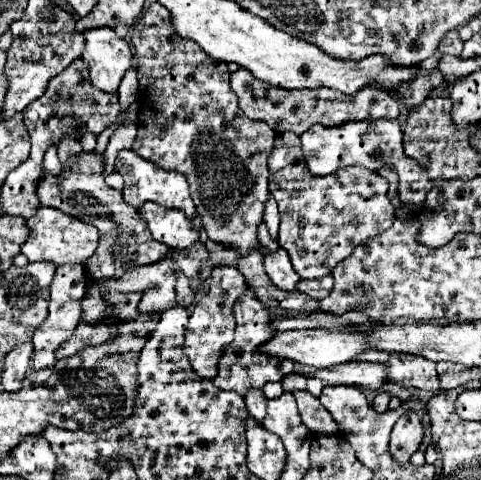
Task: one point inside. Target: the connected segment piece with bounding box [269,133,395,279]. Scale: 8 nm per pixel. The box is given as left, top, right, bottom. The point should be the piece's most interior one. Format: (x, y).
(323, 219)

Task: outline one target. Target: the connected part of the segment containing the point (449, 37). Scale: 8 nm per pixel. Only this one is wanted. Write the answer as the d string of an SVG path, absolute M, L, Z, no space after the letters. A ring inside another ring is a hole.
M449 31L443 39L441 39L441 45L439 45L439 51L441 53L451 53L455 57L461 55L461 49L463 49L463 41L459 37L457 31Z

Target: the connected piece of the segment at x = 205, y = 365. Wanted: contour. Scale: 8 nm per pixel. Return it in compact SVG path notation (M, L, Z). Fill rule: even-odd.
M213 265L213 273L211 273L211 279L209 279L209 281L211 281L211 283L209 283L209 291L195 303L193 313L191 313L191 317L189 317L189 325L187 325L187 329L185 329L185 347L183 347L183 351L185 351L187 359L191 361L193 371L197 371L201 377L213 379L213 377L217 377L217 361L219 361L221 355L225 353L223 349L233 341L235 325L231 325L231 321L233 321L233 311L231 311L231 309L233 309L235 299L245 291L245 277L243 277L237 269L233 269L233 267L229 267L229 265Z

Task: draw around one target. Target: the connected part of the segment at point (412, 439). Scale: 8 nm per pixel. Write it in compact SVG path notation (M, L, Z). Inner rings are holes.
M407 411L399 417L391 433L391 455L399 463L409 463L411 455L423 441L423 423L415 411Z

